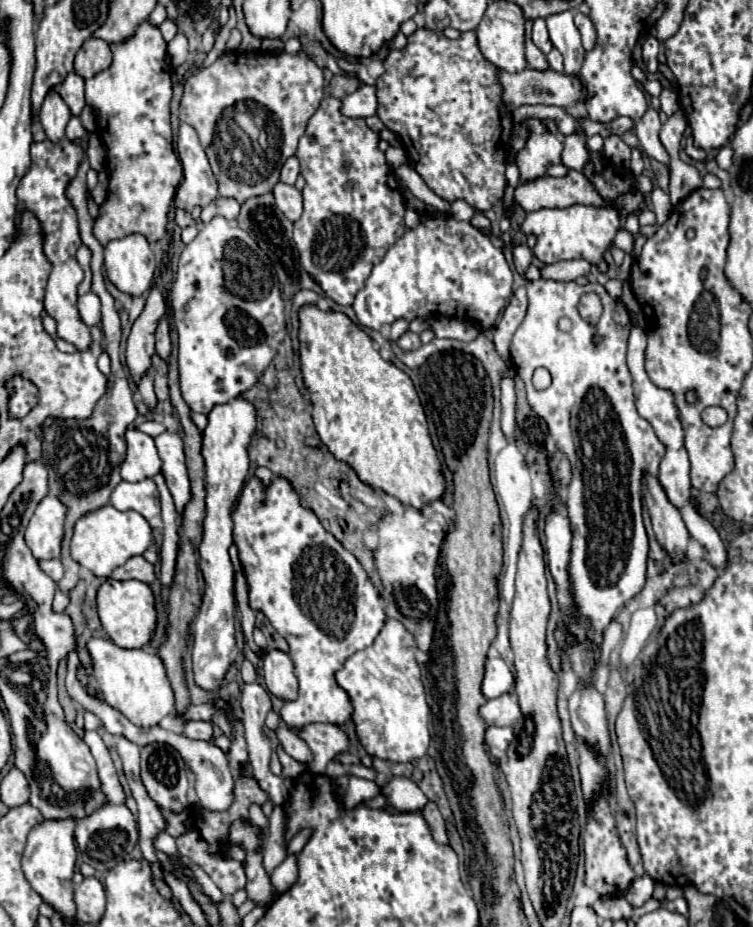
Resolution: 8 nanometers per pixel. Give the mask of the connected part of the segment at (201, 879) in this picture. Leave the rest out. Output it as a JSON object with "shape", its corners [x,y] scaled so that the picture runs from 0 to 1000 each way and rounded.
{"shape":[[[258,935],[258,946],[263,948],[263,953],[268,955],[268,959],[271,959],[271,963],[287,974],[287,972],[295,972],[297,970],[297,965],[295,965],[295,961],[287,957],[287,953],[268,940],[268,935]]]}

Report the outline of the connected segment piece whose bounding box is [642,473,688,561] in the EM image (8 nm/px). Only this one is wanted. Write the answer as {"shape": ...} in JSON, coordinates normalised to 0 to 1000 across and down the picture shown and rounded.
{"shape":[[[858,510],[853,515],[853,530],[874,586],[890,597],[895,605],[906,605],[914,588],[914,571],[900,547],[884,538],[884,530],[871,512]]]}

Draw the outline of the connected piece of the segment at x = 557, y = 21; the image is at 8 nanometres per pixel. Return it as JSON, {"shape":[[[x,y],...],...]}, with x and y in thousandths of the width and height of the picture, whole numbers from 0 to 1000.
{"shape":[[[760,12],[730,16],[730,18],[725,18],[725,27],[728,27],[728,33],[730,33],[733,49],[749,61],[752,81],[770,81],[773,64],[776,64],[778,55],[770,46],[770,36],[768,36],[760,18],[762,18]]]}

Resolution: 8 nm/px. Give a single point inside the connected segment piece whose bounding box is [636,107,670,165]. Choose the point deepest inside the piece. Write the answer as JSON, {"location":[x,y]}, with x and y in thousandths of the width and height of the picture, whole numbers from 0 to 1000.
{"location":[859,139]}

